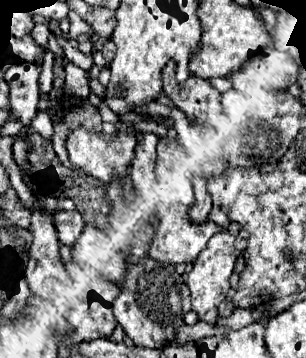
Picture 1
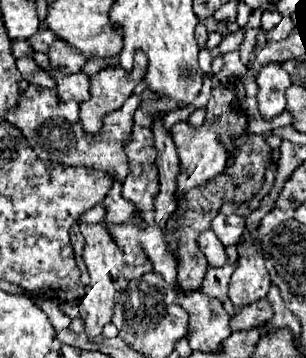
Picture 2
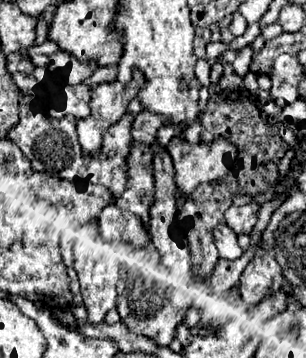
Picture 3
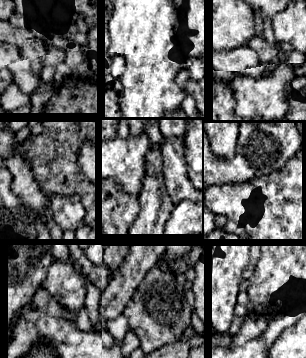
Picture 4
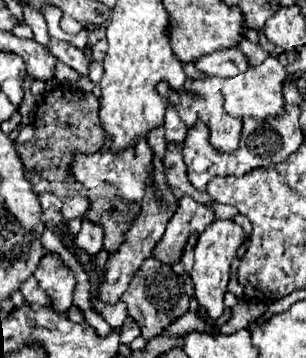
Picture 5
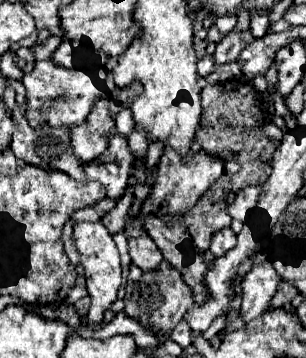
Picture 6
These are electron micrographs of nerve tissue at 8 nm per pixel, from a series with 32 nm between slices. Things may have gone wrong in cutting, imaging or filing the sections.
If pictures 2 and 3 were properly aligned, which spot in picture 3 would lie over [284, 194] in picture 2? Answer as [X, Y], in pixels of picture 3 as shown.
[295, 187]

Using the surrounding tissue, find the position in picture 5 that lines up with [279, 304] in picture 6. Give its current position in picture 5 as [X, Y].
[34, 299]

